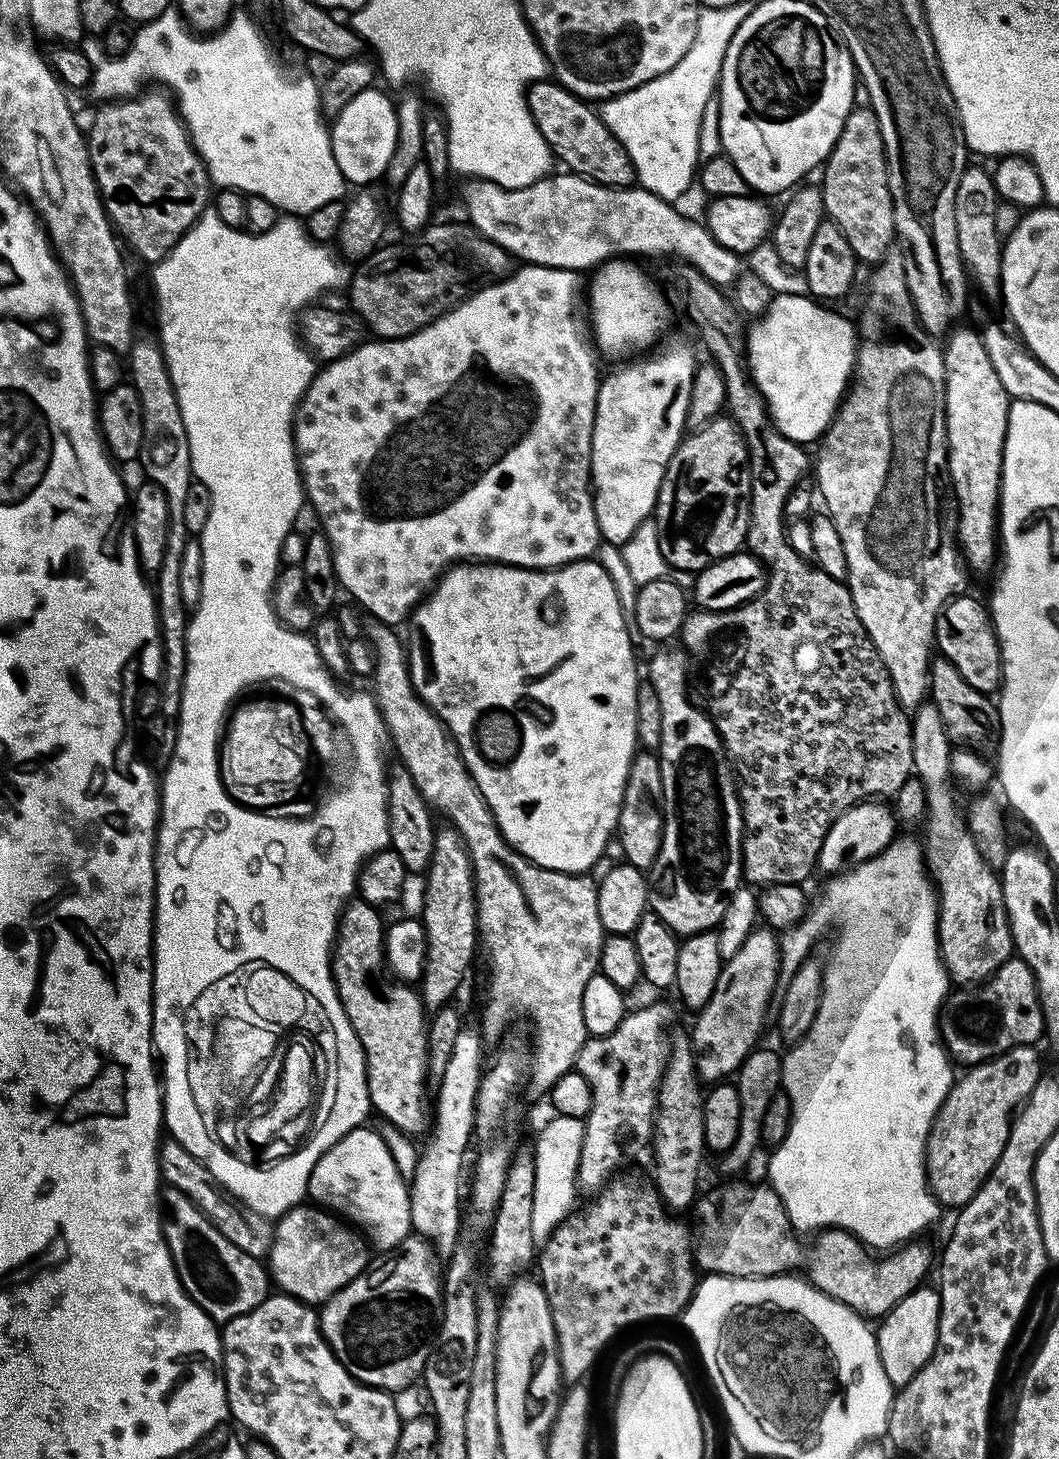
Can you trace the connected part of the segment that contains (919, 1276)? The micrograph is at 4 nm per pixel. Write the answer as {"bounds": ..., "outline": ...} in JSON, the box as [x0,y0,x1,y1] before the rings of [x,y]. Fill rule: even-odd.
{"bounds":[694,1178,934,1318],"outline":[[[732,1178],[729,1180],[732,1181],[730,1181],[729,1184],[718,1185],[717,1188],[714,1189],[704,1201],[701,1202],[700,1200],[694,1208],[694,1211],[696,1210],[697,1214],[700,1215],[700,1232],[698,1228],[698,1239],[694,1244],[696,1250],[696,1262],[705,1273],[715,1274],[718,1276],[783,1276],[789,1270],[796,1270],[792,1268],[800,1268],[804,1264],[805,1270],[808,1271],[808,1273],[806,1273],[808,1283],[819,1292],[825,1292],[827,1296],[834,1298],[838,1302],[842,1302],[847,1308],[854,1309],[859,1316],[863,1316],[865,1318],[873,1318],[872,1316],[876,1316],[875,1318],[882,1318],[889,1312],[889,1310],[892,1309],[892,1307],[894,1307],[896,1303],[899,1302],[899,1300],[906,1298],[906,1294],[910,1294],[915,1290],[915,1288],[921,1287],[921,1285],[925,1283],[924,1275],[926,1275],[931,1268],[933,1271],[934,1252],[932,1256],[931,1250],[928,1249],[926,1245],[920,1244],[921,1242],[909,1242],[903,1246],[897,1247],[895,1250],[889,1251],[887,1254],[881,1255],[884,1256],[881,1260],[875,1260],[875,1258],[872,1257],[875,1255],[869,1251],[866,1245],[864,1245],[864,1243],[862,1243],[857,1236],[852,1235],[851,1232],[843,1232],[840,1228],[823,1229],[823,1231],[815,1237],[817,1240],[814,1241],[808,1249],[804,1249],[804,1244],[800,1241],[803,1239],[797,1235],[792,1225],[788,1223],[788,1209],[784,1207],[783,1202],[781,1202],[778,1198],[778,1194],[772,1189],[771,1186],[764,1182],[761,1182],[761,1184],[743,1184],[743,1182],[740,1181],[740,1178]]]}

